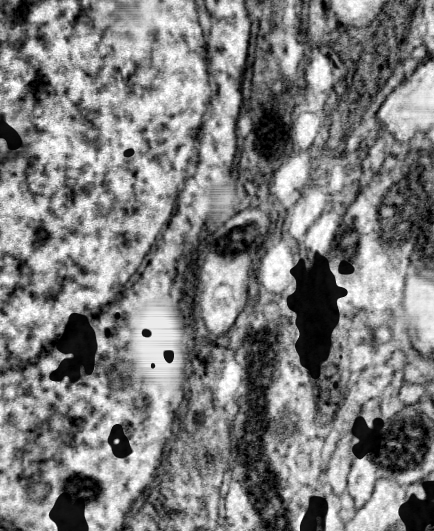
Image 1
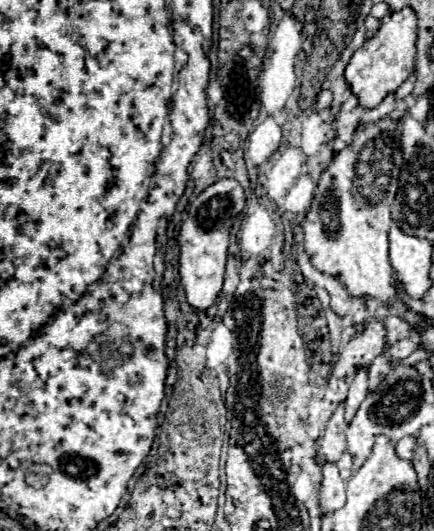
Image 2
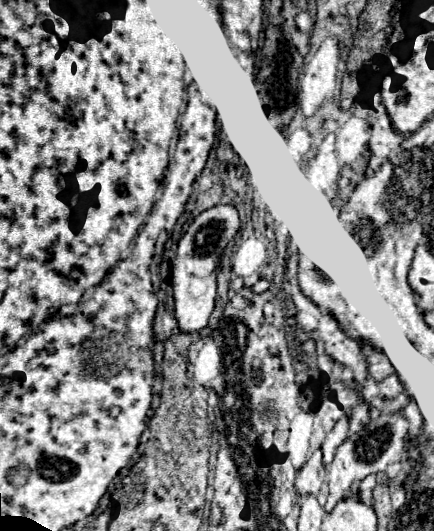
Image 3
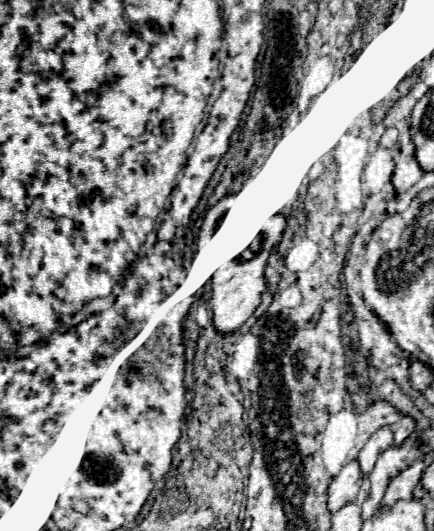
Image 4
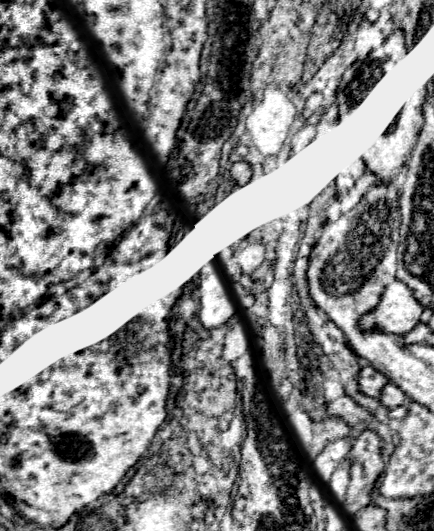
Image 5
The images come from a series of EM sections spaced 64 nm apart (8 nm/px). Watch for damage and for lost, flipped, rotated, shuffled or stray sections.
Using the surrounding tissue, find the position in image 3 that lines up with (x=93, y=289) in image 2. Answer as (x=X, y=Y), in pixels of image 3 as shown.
(x=92, y=294)

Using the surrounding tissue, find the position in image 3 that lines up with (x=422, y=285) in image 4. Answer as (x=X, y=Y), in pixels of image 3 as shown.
(x=390, y=258)

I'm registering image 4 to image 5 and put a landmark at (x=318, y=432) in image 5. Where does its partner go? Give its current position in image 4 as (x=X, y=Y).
(x=359, y=428)

